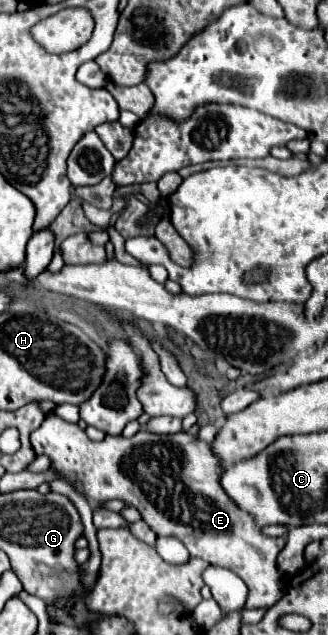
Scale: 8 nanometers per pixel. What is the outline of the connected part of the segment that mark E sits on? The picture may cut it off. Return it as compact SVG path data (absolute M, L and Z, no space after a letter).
M47 414L43 426L39 426L37 430L31 432L31 444L33 444L33 450L35 450L37 454L45 454L45 456L49 456L49 458L51 458L51 466L53 466L61 476L65 476L65 478L69 478L73 484L77 484L77 488L79 488L79 490L81 490L91 502L107 502L107 500L113 500L113 498L125 500L129 506L139 508L139 512L143 514L143 520L145 520L145 522L147 522L147 524L159 534L159 536L175 536L177 540L181 540L181 542L185 544L185 548L189 550L189 554L191 554L193 558L201 558L201 560L205 560L207 564L221 566L221 568L227 568L227 570L239 574L239 578L243 578L243 582L245 582L247 588L249 588L249 598L247 598L245 608L265 608L265 610L267 610L267 608L271 608L271 606L273 606L283 594L285 594L285 586L283 586L281 576L279 576L279 570L277 570L277 554L285 548L287 538L265 536L265 534L261 532L261 528L255 524L255 518L253 518L251 514L247 514L245 510L241 510L241 508L239 508L239 506L237 506L237 504L225 494L225 490L221 488L221 482L219 482L219 478L221 478L221 474L223 474L223 466L221 466L217 454L213 452L211 444L201 442L197 436L191 436L191 434L187 434L187 432L175 432L175 434L159 436L159 434L151 434L151 432L147 432L147 430L139 430L133 438L107 436L103 442L93 442L93 440L87 438L85 430L81 430L77 424L65 422L63 418L55 416L55 414Z

